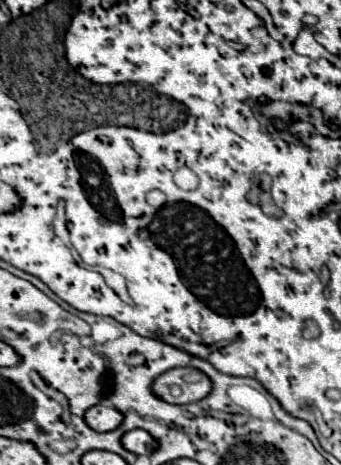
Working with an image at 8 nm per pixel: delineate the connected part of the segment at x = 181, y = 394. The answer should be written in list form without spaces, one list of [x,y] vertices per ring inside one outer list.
[[[178,367],[162,373],[152,383],[152,393],[166,403],[184,405],[204,399],[212,389],[210,379],[194,367]]]

